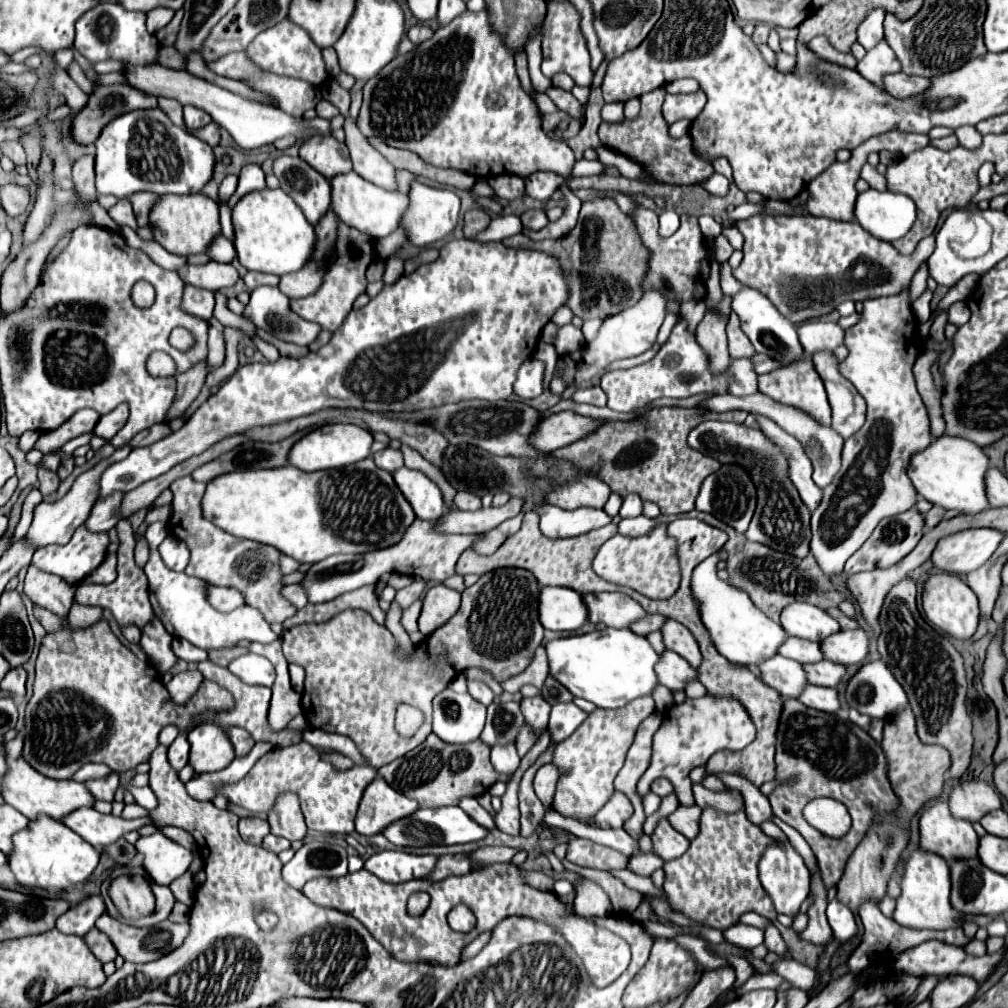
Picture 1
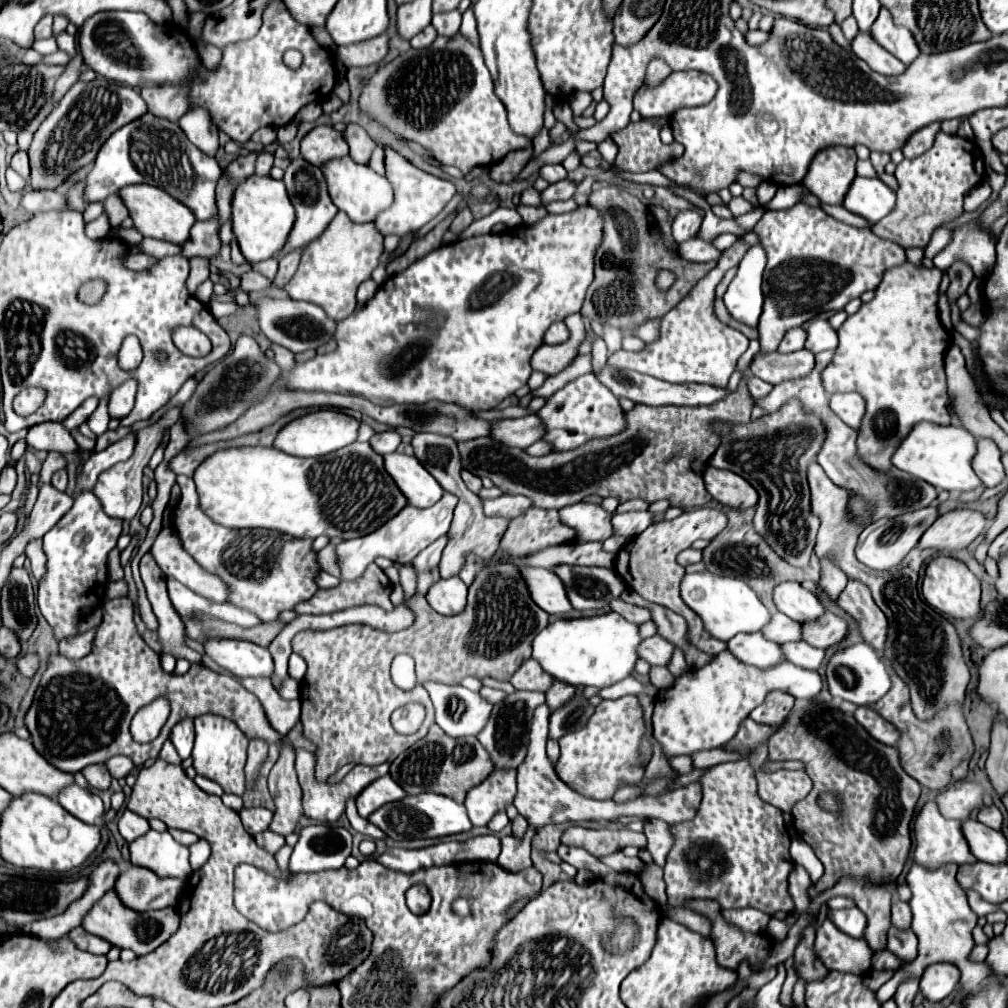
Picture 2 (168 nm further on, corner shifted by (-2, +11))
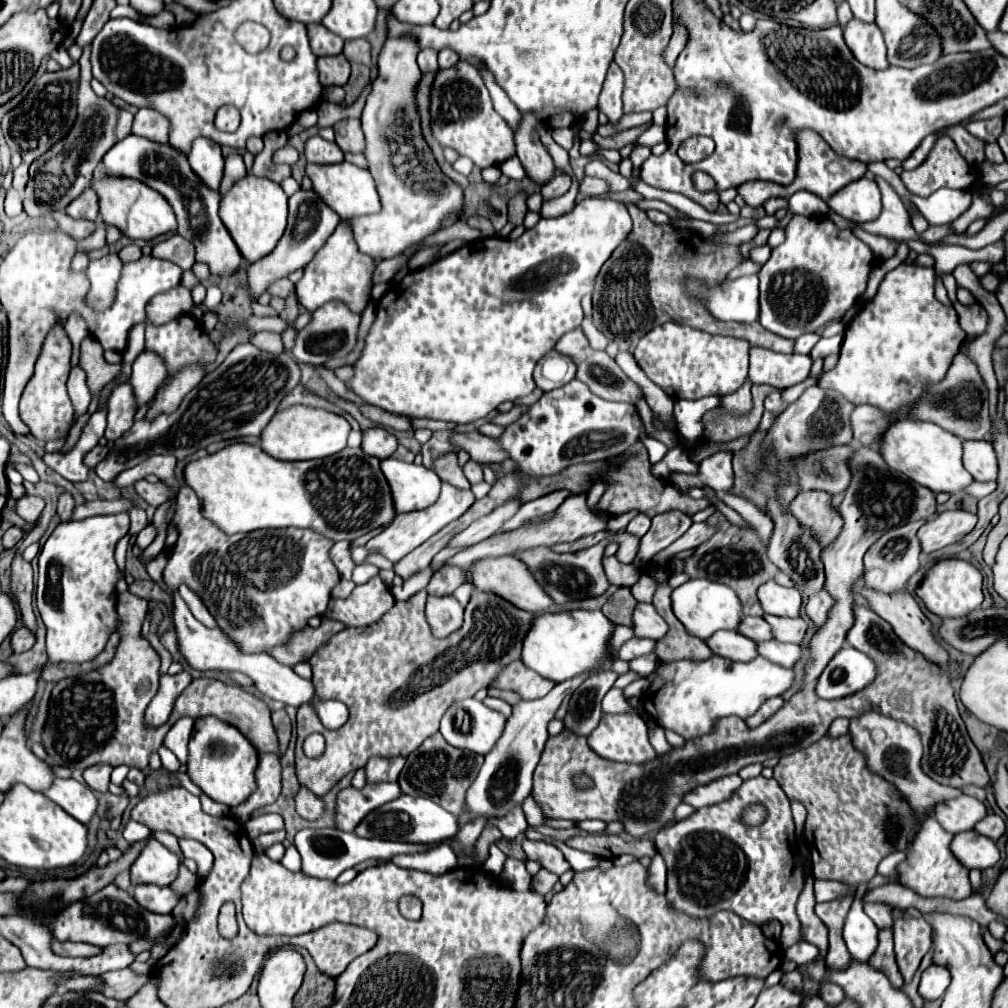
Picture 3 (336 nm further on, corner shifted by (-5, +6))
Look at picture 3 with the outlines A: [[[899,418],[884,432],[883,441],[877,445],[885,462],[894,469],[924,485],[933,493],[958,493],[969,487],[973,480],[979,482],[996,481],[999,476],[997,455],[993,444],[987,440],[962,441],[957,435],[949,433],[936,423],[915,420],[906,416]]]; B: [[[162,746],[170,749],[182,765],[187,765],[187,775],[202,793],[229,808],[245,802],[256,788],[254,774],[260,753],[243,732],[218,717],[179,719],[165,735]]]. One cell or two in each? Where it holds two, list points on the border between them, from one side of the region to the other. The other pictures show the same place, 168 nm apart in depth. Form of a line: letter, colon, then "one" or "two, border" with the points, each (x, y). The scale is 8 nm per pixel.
A: two, border (964, 442), (962, 444), (961, 460), (964, 468), (973, 479)
B: two, border (195, 720), (190, 739), (187, 743), (186, 764)

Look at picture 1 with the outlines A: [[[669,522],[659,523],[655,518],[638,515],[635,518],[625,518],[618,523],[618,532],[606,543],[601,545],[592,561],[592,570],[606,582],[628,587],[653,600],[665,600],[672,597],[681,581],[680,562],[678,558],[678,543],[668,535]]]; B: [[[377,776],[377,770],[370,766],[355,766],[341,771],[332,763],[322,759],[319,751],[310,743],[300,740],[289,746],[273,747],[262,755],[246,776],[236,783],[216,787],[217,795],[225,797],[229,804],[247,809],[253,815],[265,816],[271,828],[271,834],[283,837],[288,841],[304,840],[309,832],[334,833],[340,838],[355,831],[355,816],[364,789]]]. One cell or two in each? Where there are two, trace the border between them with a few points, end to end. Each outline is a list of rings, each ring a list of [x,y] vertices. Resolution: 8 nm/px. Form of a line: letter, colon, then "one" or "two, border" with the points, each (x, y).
A: two, border (659, 523), (643, 535), (627, 536), (621, 533), (617, 534)
B: two, border (265, 816), (273, 804), (285, 792), (292, 792), (297, 797), (308, 832)

